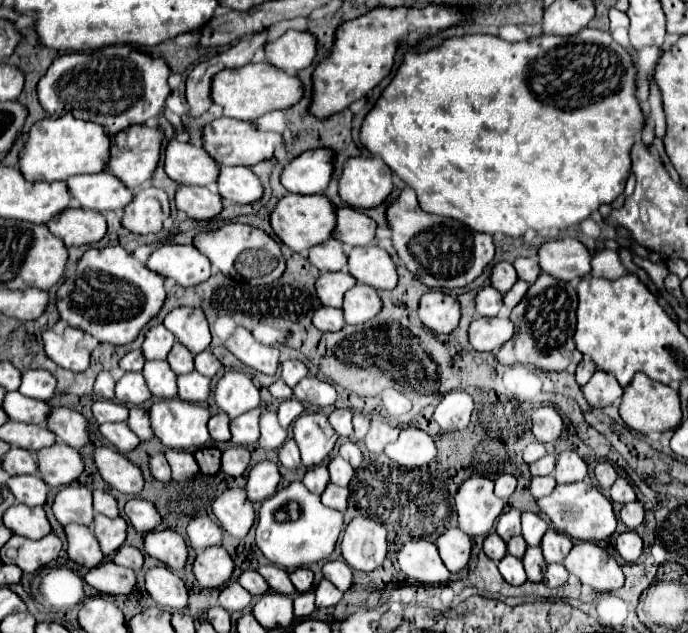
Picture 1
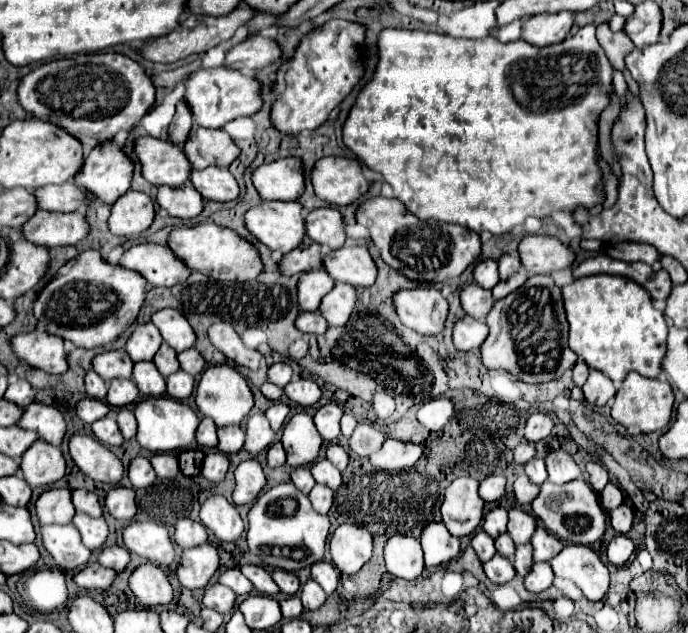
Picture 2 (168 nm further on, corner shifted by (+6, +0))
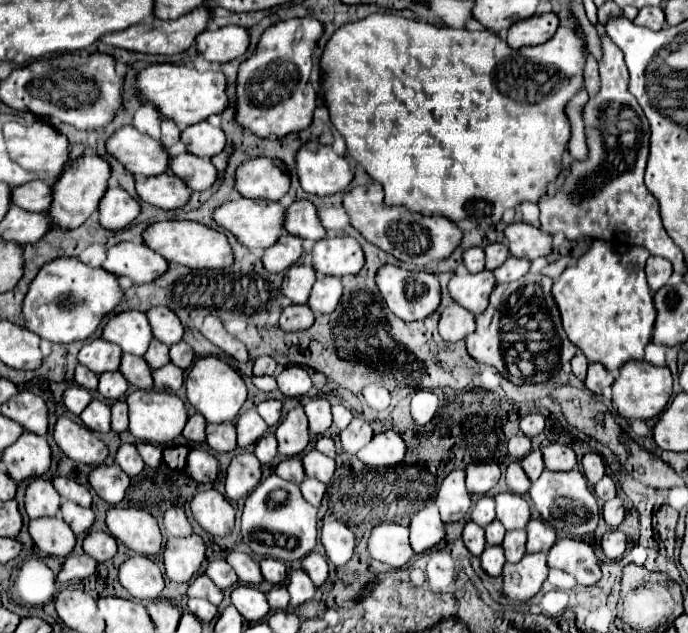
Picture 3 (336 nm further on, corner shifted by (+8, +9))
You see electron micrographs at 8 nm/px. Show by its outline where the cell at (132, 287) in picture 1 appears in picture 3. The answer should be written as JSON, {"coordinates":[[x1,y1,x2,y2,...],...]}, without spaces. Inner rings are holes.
{"coordinates":[[60,257,46,263,30,283,22,301,24,327,50,343,84,341,96,331,102,317,120,303,120,299,122,289,112,273,102,267,86,267,74,257]]}

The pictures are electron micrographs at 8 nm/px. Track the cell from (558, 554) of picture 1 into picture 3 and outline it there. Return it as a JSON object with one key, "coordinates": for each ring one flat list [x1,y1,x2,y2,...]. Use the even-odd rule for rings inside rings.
{"coordinates":[[532,519,526,531,528,531,528,543,526,543,528,553,538,553,538,551,546,553,556,541,556,531,538,519]]}

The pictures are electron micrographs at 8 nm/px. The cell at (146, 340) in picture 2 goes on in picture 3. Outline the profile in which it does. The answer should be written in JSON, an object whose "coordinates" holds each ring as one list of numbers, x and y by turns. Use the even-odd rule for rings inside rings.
{"coordinates":[[128,309,108,319,102,329,102,339,118,345,122,353,144,355,152,341,152,329,142,311]]}

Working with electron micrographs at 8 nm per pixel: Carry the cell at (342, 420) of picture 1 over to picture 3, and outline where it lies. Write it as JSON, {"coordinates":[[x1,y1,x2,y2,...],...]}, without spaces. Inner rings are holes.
{"coordinates":[[312,399,304,405,304,413,308,417,308,429,312,435,322,435,332,425,330,403,326,399]]}

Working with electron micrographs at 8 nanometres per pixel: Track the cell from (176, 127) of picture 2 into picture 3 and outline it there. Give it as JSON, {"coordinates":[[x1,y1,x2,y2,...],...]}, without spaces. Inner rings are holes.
{"coordinates":[[162,121,162,137,160,137,162,147,170,149,174,143,178,143,178,139,180,139,180,129,176,129,172,121]]}

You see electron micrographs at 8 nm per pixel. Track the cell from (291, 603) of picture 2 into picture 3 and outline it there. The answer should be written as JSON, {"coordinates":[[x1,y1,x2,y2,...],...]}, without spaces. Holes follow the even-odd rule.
{"coordinates":[[284,585,270,589,266,593,266,599,268,599,270,609,286,609,288,607,288,591]]}

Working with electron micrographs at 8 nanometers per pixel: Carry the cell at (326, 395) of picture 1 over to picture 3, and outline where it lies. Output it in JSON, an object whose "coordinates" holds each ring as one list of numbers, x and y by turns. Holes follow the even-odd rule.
{"coordinates":[[292,365,292,367,286,367,280,375,278,375,278,389,282,395,286,397,300,397,300,395,306,395,312,387,312,381,306,373,306,369,298,367,298,365]]}

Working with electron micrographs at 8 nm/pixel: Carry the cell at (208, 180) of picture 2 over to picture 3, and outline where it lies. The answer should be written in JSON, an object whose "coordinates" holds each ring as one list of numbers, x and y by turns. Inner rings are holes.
{"coordinates":[[190,153,172,155,168,169,180,177,192,191,204,191,216,181,216,169,210,159,200,159]]}

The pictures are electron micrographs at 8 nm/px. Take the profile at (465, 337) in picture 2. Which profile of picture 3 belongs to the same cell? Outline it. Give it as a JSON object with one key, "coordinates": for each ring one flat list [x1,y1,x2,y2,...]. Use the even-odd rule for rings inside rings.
{"coordinates":[[452,303,442,311,438,331,444,341,448,341,448,343,460,341,468,333,472,333,472,329,474,329,474,315,468,313,458,303]]}

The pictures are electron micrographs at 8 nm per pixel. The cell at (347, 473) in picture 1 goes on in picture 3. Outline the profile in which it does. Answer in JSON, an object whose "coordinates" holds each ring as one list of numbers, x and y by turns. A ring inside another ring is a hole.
{"coordinates":[[312,449,310,453,306,453,306,455,302,457,302,465,304,465,304,473,306,473,308,477,314,477,314,479,318,479,318,481,322,481,322,483,328,483,328,481,332,479,334,467,336,467,334,459,324,457,324,455,322,455,320,451,316,451,316,449]]}

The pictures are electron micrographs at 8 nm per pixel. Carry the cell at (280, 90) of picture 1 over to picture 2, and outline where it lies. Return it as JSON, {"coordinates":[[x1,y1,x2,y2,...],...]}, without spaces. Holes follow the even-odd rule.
{"coordinates":[[212,68,212,70,198,70,186,80,186,94,184,100,192,108,194,122,204,128,222,128,234,118,252,116,262,108,262,94,260,94,260,80,256,76,246,76,232,68]]}

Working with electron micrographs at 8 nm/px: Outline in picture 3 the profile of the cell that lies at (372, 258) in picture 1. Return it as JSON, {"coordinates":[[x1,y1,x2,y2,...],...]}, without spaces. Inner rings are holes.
{"coordinates":[[328,237,316,241,310,251,312,265,320,275,344,277,358,273,364,265,364,253,354,237]]}

